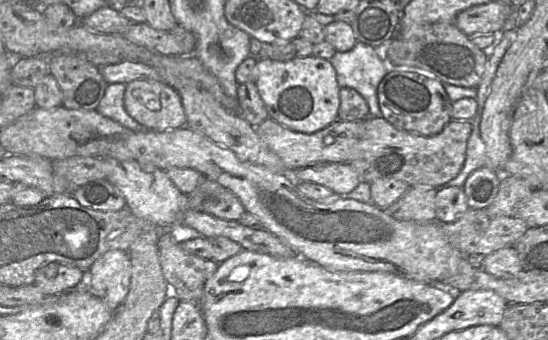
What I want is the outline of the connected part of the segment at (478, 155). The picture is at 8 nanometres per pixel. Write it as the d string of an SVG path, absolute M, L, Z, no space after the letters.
M479 111L471 120L471 123L474 125L474 129L472 129L467 142L467 153L463 168L454 179L439 187L437 191L441 188L451 186L463 187L468 176L476 169L485 165L486 146L481 138L479 129L482 112L483 111Z

